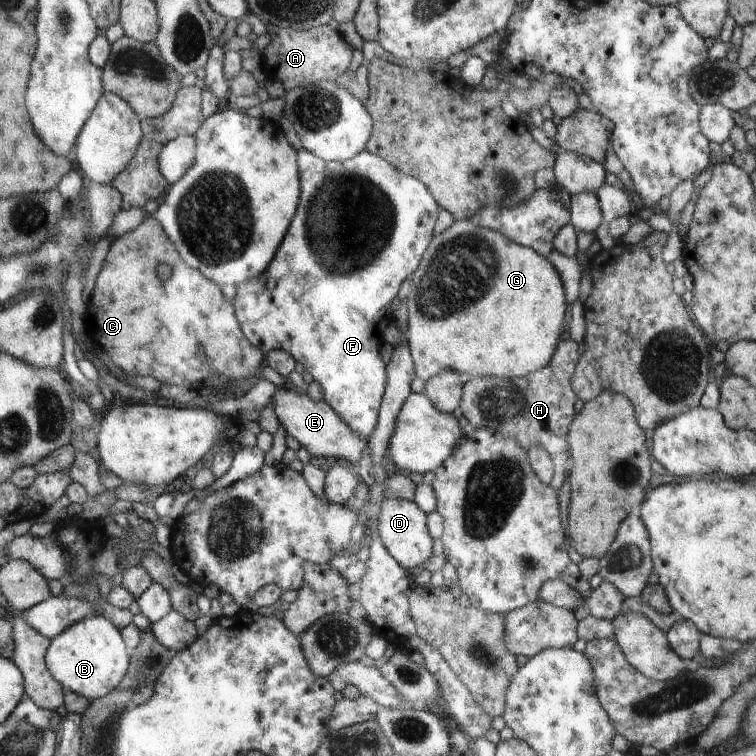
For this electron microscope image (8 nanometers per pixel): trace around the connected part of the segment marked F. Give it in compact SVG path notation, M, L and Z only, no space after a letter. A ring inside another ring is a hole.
M305 149L298 150L296 158L302 192L284 248L280 248L280 256L272 260L267 270L236 287L233 303L247 339L264 352L285 350L291 354L320 384L326 404L366 442L358 477L367 488L372 488L376 484L376 466L372 454L368 454L368 444L378 426L380 402L387 386L386 364L380 358L382 332L392 320L390 306L400 284L416 270L430 244L439 204L418 178L399 172L388 161L366 150L345 162L327 162Z

